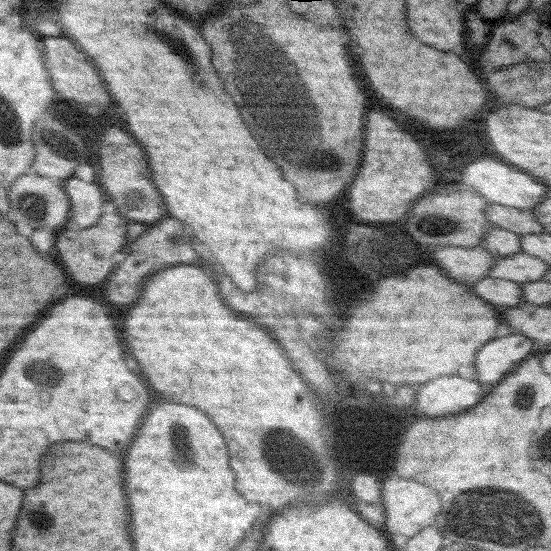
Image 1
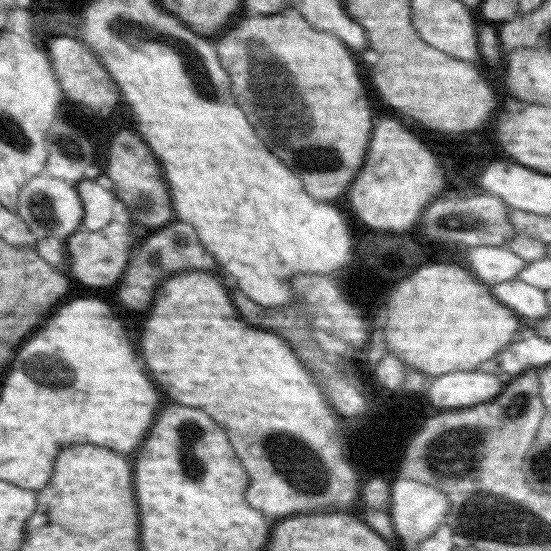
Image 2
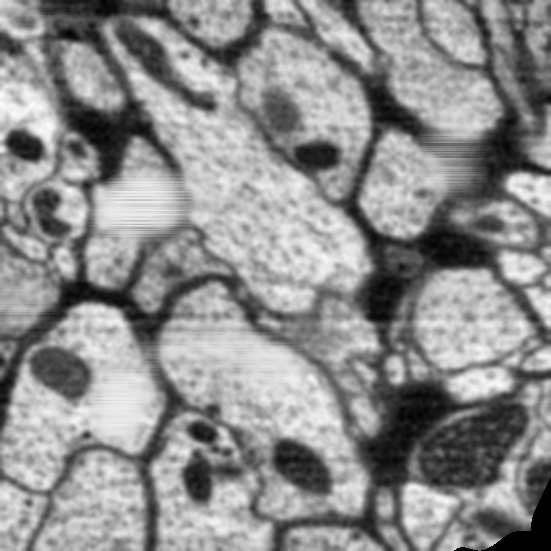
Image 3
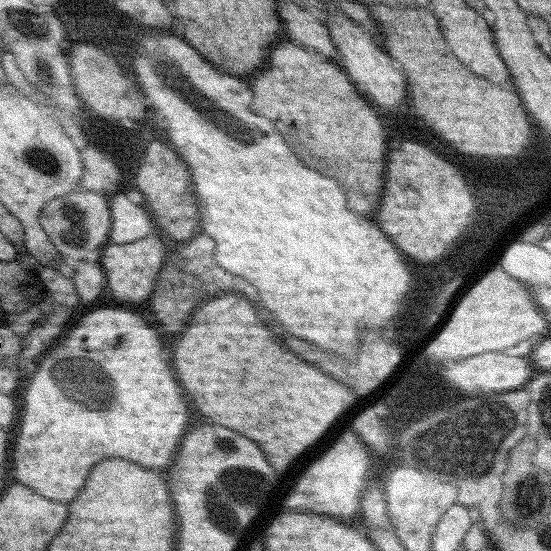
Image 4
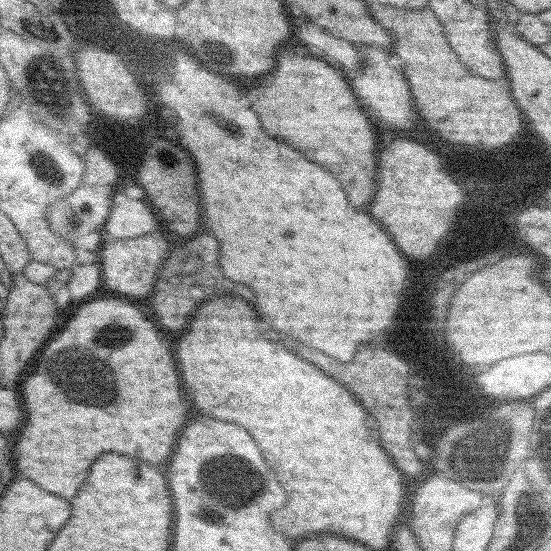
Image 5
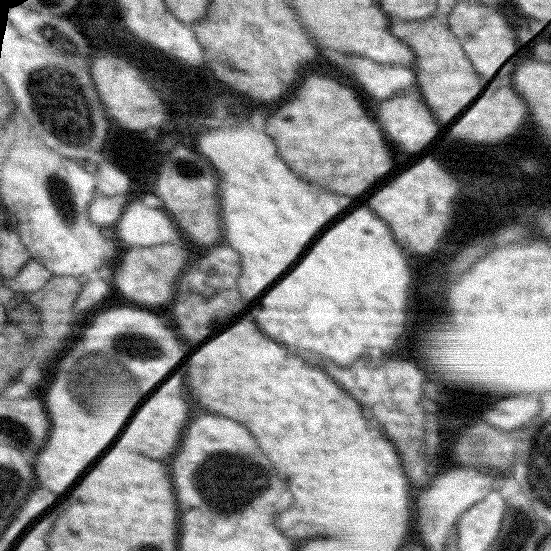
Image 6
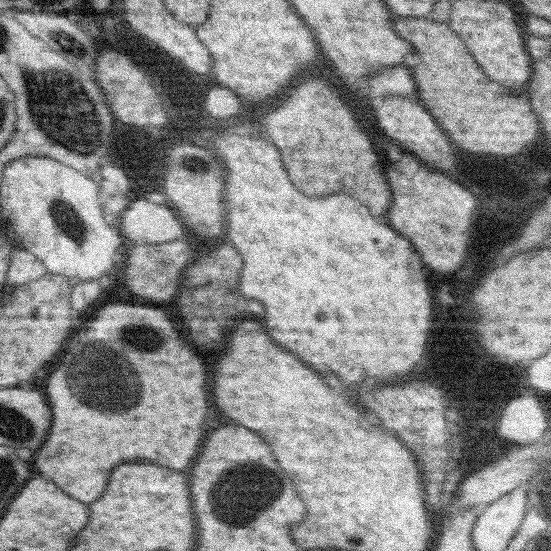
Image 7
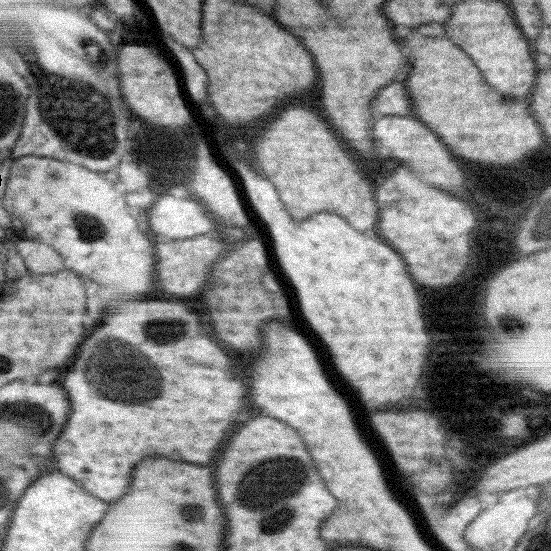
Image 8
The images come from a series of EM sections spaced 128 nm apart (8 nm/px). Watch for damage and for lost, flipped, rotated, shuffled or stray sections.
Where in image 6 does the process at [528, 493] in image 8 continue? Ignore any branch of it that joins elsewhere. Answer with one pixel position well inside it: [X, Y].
[476, 530]

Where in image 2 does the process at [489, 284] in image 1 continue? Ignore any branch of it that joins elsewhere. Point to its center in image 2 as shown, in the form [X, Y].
[529, 301]

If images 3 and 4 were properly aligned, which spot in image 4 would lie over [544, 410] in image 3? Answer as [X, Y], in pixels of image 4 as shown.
[536, 404]

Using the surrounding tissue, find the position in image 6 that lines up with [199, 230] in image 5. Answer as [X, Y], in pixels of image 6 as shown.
[207, 238]

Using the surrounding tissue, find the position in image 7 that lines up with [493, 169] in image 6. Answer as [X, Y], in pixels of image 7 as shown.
[504, 179]

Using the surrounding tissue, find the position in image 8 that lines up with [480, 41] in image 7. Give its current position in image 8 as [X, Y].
[473, 45]

